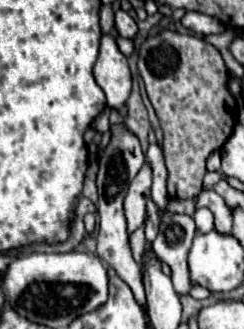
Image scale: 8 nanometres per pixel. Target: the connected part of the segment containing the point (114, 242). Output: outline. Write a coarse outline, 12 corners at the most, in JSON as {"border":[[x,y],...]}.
{"border":[[110,112],[98,152],[96,254],[144,304],[122,202],[144,164],[138,138]]}

